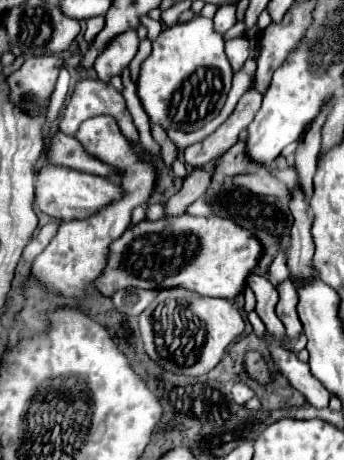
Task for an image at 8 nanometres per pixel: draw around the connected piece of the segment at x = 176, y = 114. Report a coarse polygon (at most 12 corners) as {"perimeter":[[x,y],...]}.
{"perimeter":[[213,20],[165,28],[137,76],[153,124],[195,132],[231,72]]}

